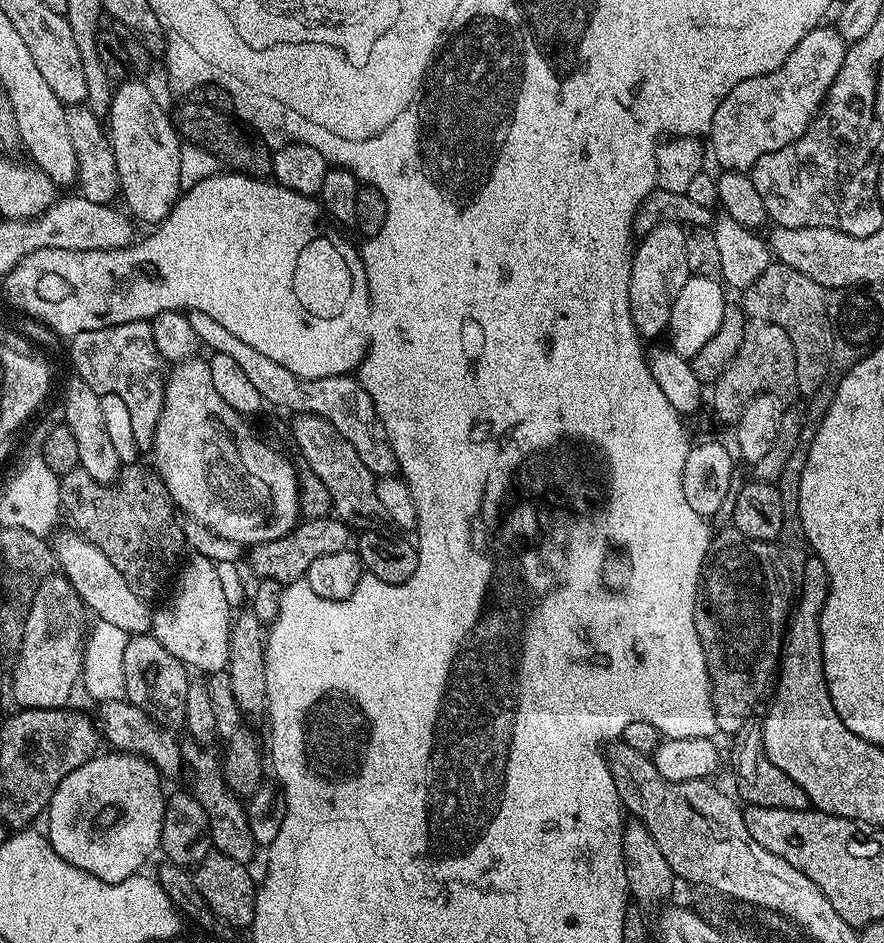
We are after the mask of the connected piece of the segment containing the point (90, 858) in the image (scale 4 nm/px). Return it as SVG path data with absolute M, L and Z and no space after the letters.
M115 750L109 753L109 756L93 756L85 764L78 766L78 770L62 778L46 809L46 835L52 849L63 860L70 862L78 870L113 884L137 875L143 869L140 867L151 858L152 851L155 853L159 849L166 791L164 792L164 784L160 781L161 769L151 760L135 754L121 754Z

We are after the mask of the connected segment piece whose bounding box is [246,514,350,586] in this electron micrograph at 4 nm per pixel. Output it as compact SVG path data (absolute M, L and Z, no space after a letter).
M335 515L305 519L297 523L292 531L282 538L251 545L246 552L246 561L248 560L256 578L273 580L279 584L291 586L307 577L310 565L318 558L322 558L322 554L338 554L345 551L349 547L348 535L350 535L348 525Z

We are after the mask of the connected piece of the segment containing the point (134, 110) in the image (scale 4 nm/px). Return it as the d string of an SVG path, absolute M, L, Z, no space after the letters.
M128 80L112 93L112 105L106 117L106 135L112 142L114 162L118 166L120 179L120 196L125 200L127 211L137 221L145 220L148 226L155 226L165 220L170 210L182 195L180 186L180 149L182 141L177 133L176 125L164 113L156 96L140 80Z

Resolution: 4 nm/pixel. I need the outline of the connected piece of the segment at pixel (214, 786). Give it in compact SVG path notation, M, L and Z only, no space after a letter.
M212 746L203 747L198 751L202 752L196 752L192 756L192 768L196 773L192 776L190 788L198 798L198 802L202 802L202 806L208 815L208 830L212 847L219 855L229 856L241 862L248 862L248 859L258 851L258 845L254 835L250 832L245 805L235 795L230 794L228 786L225 784L218 752L216 754Z

